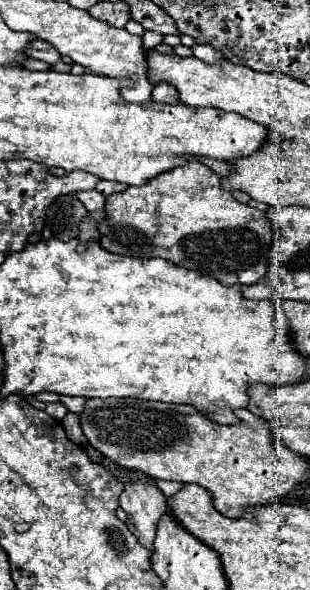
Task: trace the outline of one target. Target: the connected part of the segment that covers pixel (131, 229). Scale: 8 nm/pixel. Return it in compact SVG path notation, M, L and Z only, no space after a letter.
M196 157L142 187L110 195L106 213L98 231L100 245L110 253L142 259L162 257L178 267L216 277L222 285L254 285L270 267L274 235L266 211L236 201L222 187L222 177Z

